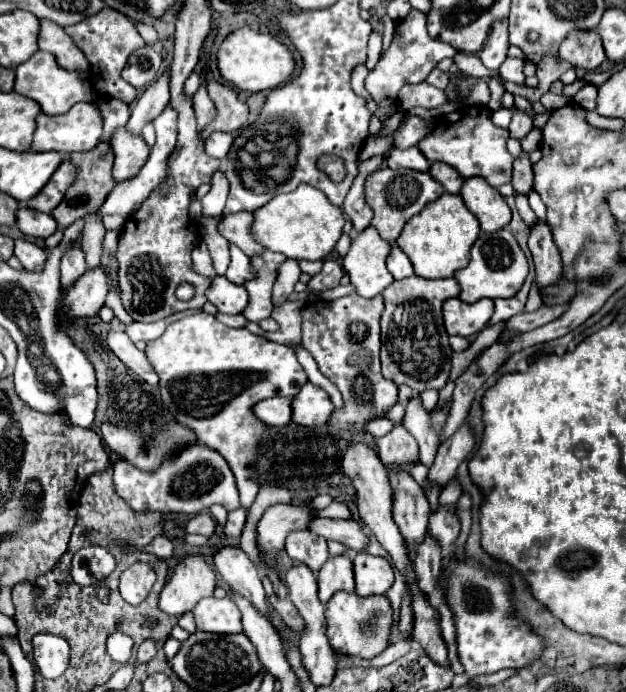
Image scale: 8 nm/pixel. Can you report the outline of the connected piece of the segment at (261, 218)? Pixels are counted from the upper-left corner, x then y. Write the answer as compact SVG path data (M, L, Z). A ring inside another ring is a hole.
M300 184L294 192L278 194L268 204L258 208L254 212L250 234L260 246L280 252L292 260L324 260L332 254L338 238L342 236L344 222L346 218L342 208L328 202L320 190Z

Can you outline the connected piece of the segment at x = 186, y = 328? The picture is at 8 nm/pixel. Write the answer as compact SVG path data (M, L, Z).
M196 312L170 324L160 338L150 340L146 346L146 356L154 366L156 374L160 376L160 394L168 412L174 414L180 424L192 428L204 444L208 444L212 450L224 456L224 460L230 464L236 476L240 502L244 508L250 508L258 494L256 470L254 470L256 446L258 446L260 434L266 428L252 414L252 406L272 396L294 396L300 390L300 386L308 380L292 348L266 340L262 336L256 336L246 328L240 328L240 330L228 328L222 322L218 322L214 316L206 312Z

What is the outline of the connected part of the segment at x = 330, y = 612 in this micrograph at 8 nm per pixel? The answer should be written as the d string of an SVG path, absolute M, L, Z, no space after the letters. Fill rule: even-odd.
M336 592L326 602L326 636L330 646L344 656L360 656L360 658L374 658L388 648L390 630L394 624L392 606L386 596L358 596L348 592Z

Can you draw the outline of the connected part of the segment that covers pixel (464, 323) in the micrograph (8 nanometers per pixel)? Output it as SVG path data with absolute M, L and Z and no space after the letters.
M448 298L444 302L444 326L450 336L458 334L464 338L474 338L484 330L494 314L494 302L482 298L474 304L460 302L458 298Z

